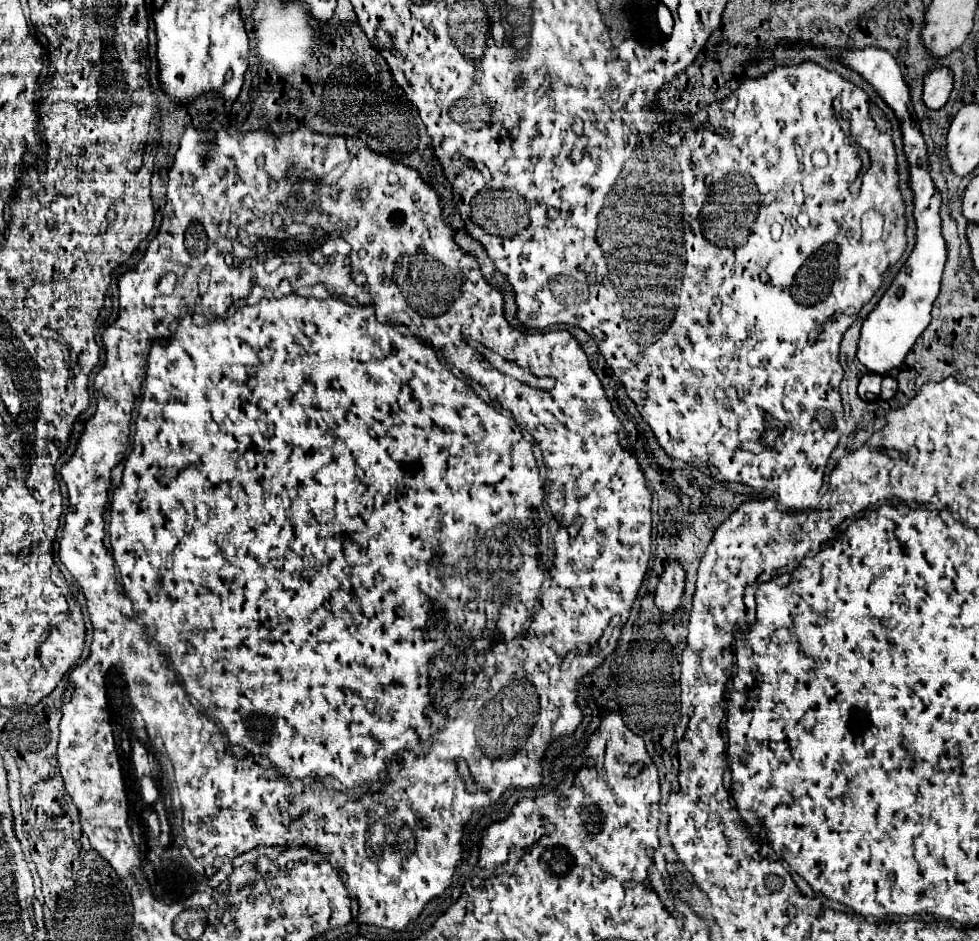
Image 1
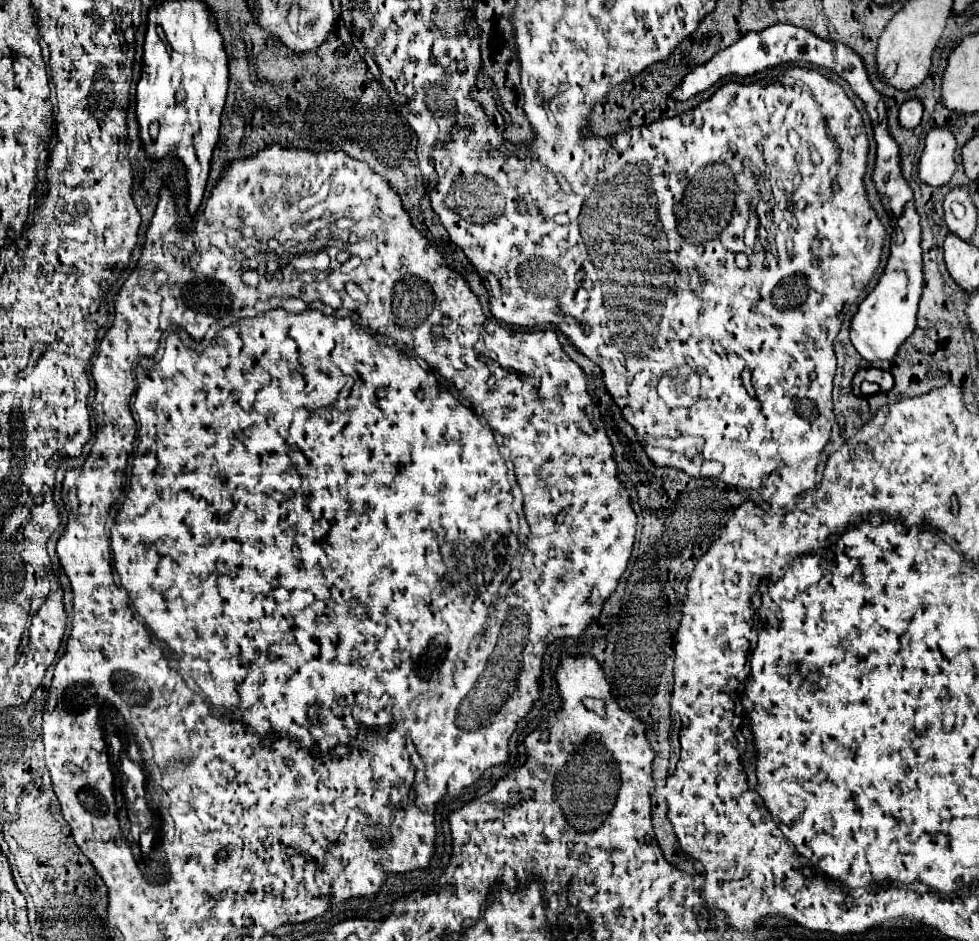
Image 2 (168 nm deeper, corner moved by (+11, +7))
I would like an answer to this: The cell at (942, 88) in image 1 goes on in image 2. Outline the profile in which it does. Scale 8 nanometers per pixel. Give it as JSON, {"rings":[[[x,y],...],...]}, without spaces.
{"rings":[[[909,98],[907,102],[903,102],[899,110],[899,124],[903,128],[915,128],[921,122],[921,116],[923,116],[923,102],[919,98]]]}

